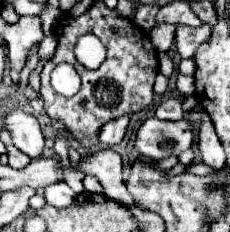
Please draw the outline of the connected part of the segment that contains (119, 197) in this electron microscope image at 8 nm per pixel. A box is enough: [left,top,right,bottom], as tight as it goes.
[72,149,132,205]

